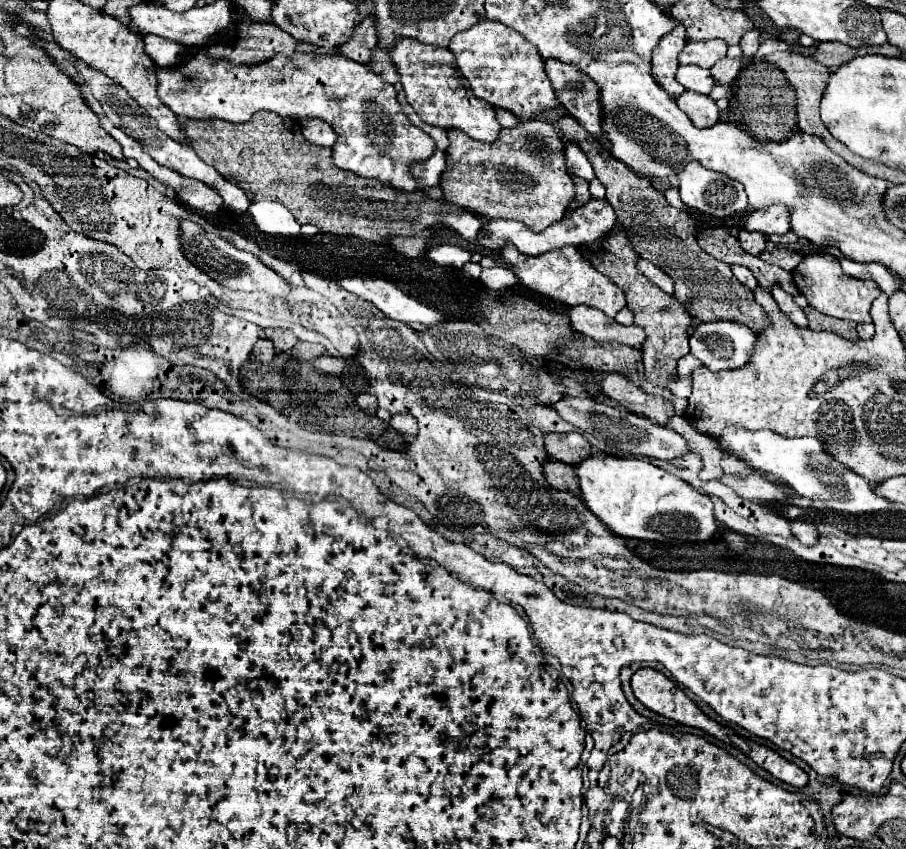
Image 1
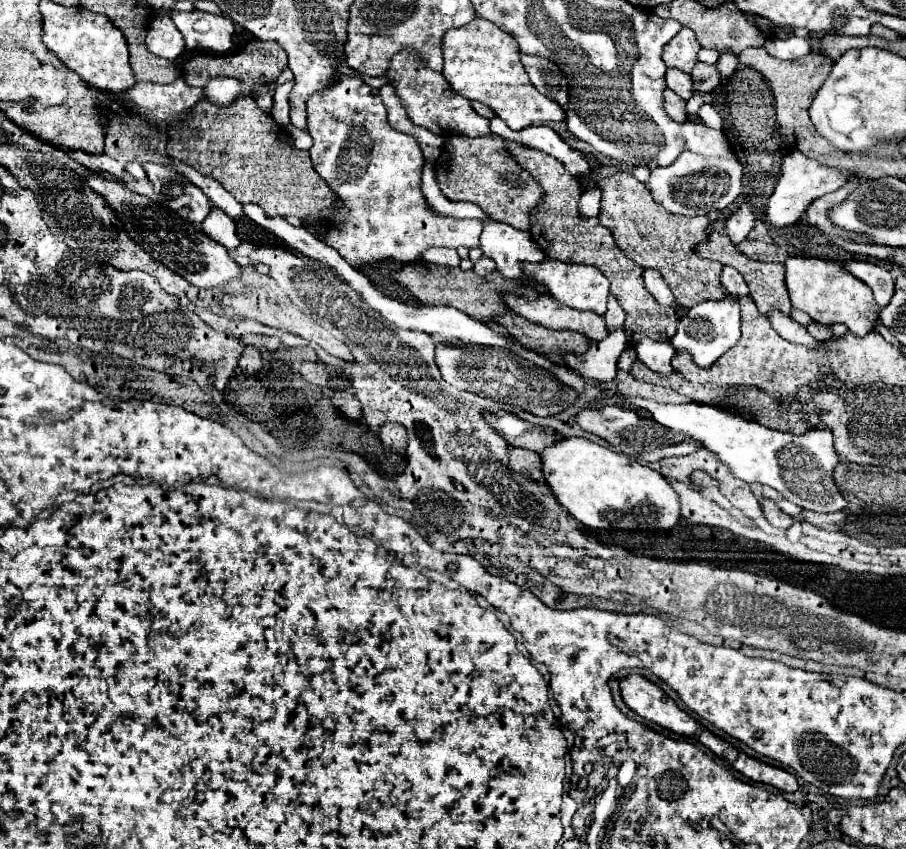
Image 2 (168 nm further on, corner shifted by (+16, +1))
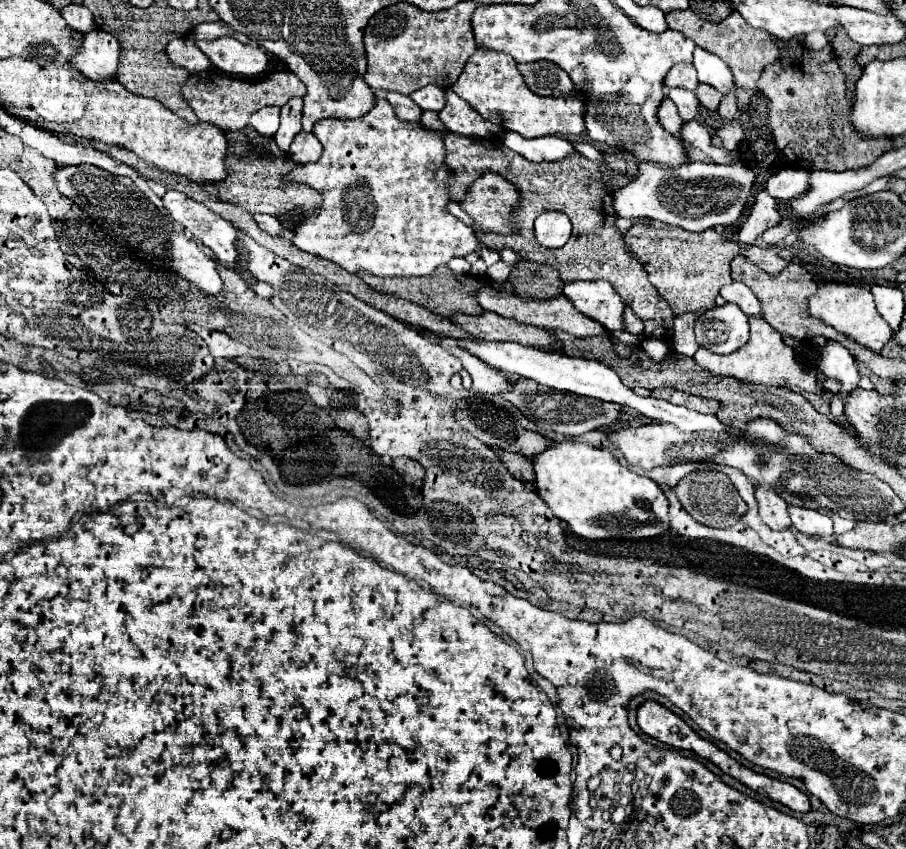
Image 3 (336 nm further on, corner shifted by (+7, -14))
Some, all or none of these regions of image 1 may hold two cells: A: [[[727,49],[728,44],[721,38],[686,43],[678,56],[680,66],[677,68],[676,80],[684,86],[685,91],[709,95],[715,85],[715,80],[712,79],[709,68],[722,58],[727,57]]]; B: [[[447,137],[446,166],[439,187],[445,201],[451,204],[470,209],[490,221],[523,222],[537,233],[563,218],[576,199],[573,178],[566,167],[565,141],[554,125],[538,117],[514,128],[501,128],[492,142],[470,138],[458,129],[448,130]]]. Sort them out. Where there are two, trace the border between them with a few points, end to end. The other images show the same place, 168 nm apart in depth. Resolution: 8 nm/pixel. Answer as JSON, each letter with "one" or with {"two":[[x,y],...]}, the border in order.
{"A":{"two":[[680,65],[694,63],[708,69]]},"B":"one"}

